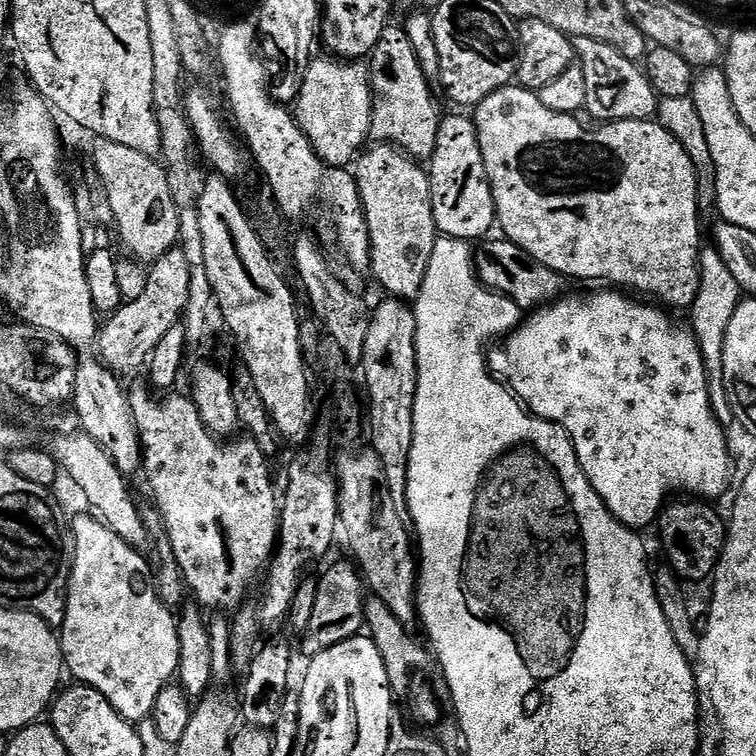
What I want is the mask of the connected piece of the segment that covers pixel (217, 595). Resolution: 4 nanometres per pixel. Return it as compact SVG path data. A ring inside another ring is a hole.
M145 388L131 393L133 422L143 448L142 475L152 491L151 503L161 514L172 557L180 567L187 591L196 595L193 596L195 603L208 610L239 609L252 579L269 567L280 538L281 501L273 484L273 469L268 469L270 460L251 438L227 448L224 445L227 443L208 431L195 403L187 395L168 394L163 397L165 400L155 400L153 393Z

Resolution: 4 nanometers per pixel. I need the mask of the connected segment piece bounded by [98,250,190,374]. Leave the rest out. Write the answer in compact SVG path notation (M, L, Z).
M180 250L159 256L155 264L147 269L145 290L134 301L125 303L107 317L100 332L98 356L113 372L123 374L142 365L162 341L163 335L174 325L181 323L187 304L190 285L190 270L184 263Z

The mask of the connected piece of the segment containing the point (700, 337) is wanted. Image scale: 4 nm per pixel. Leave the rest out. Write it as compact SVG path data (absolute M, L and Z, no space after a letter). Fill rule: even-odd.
M714 246L701 249L698 261L700 270L699 286L696 290L695 300L688 310L690 315L690 330L699 344L703 356L703 366L707 372L708 393L711 396L712 409L721 425L730 428L735 425L735 416L729 404L725 390L725 371L722 370L722 354L725 348L725 334L729 329L730 318L742 299L737 280L726 266L721 254Z

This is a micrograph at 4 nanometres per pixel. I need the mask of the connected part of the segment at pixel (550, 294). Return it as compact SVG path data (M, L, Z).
M489 239L487 242L481 243L474 252L478 279L484 287L490 289L491 292L510 297L522 310L535 310L557 299L565 291L565 277L542 266L542 262L538 262L538 258L526 254L526 250L522 250L522 246L518 246L513 240L499 239Z

